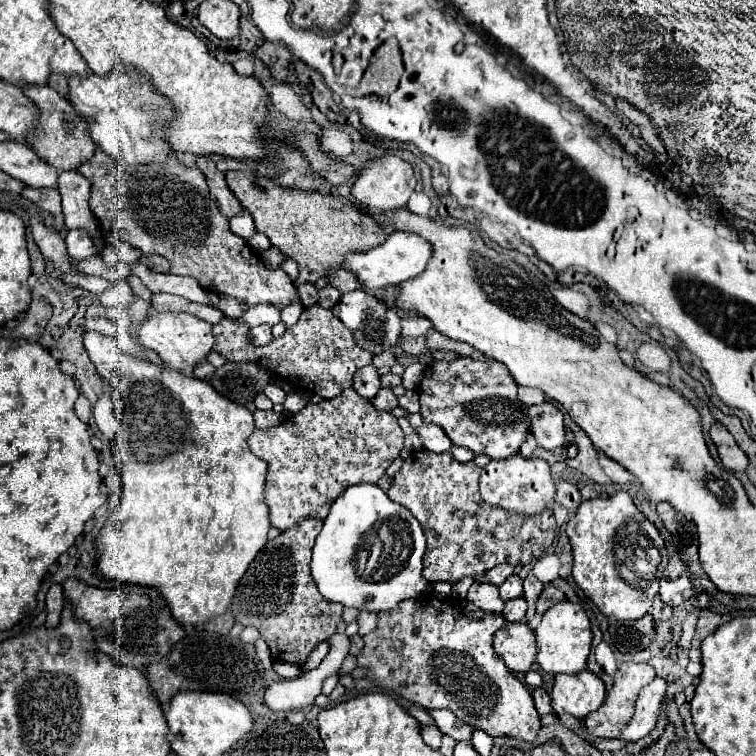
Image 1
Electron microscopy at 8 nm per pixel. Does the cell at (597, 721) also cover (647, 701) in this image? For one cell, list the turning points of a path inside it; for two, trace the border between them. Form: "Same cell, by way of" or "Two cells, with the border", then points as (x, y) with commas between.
Two cells, with the border (618, 739), (623, 729), (632, 721), (635, 705), (642, 688), (650, 684), (657, 677)

